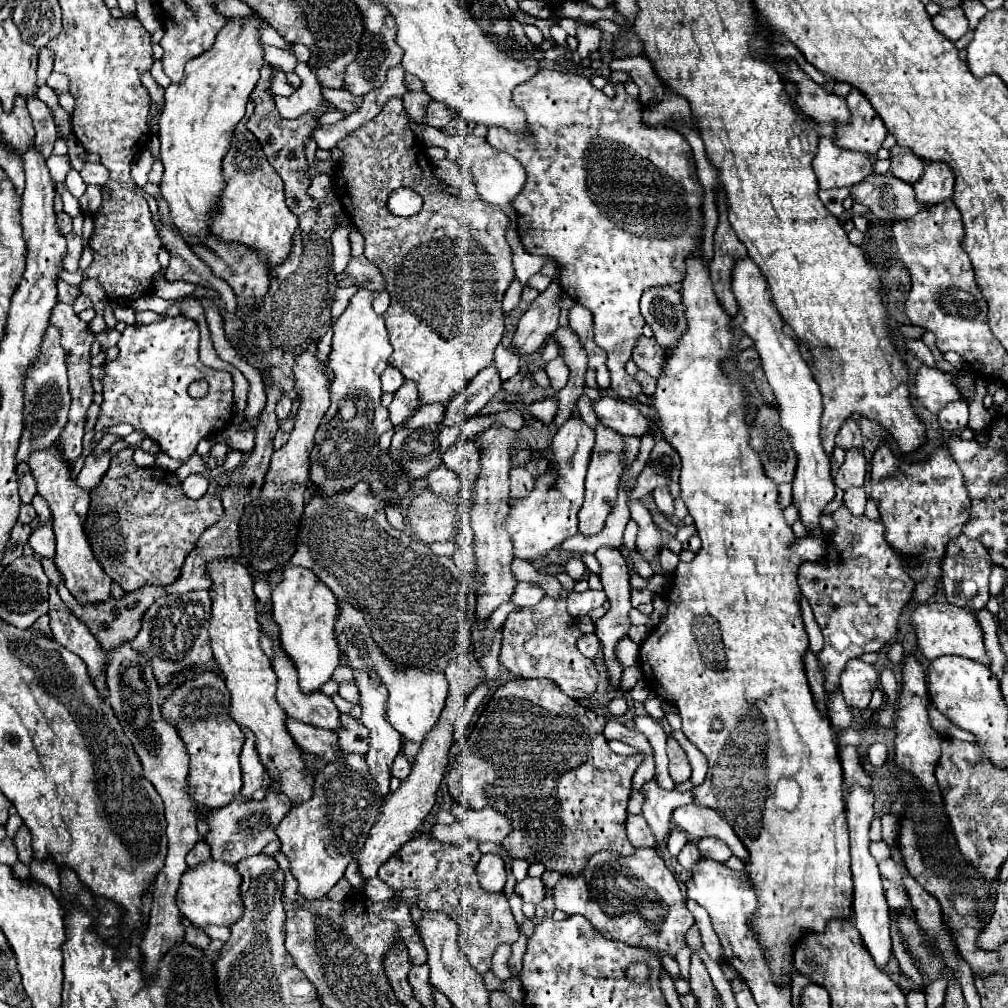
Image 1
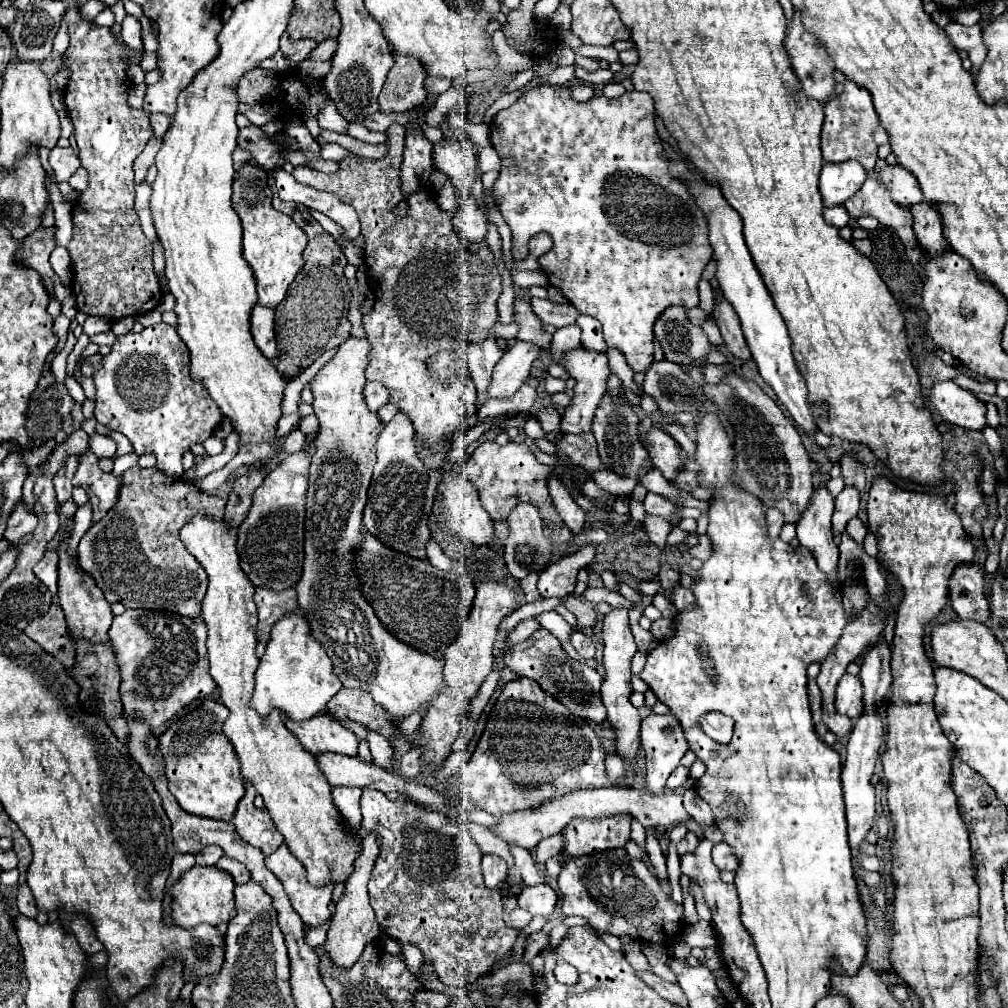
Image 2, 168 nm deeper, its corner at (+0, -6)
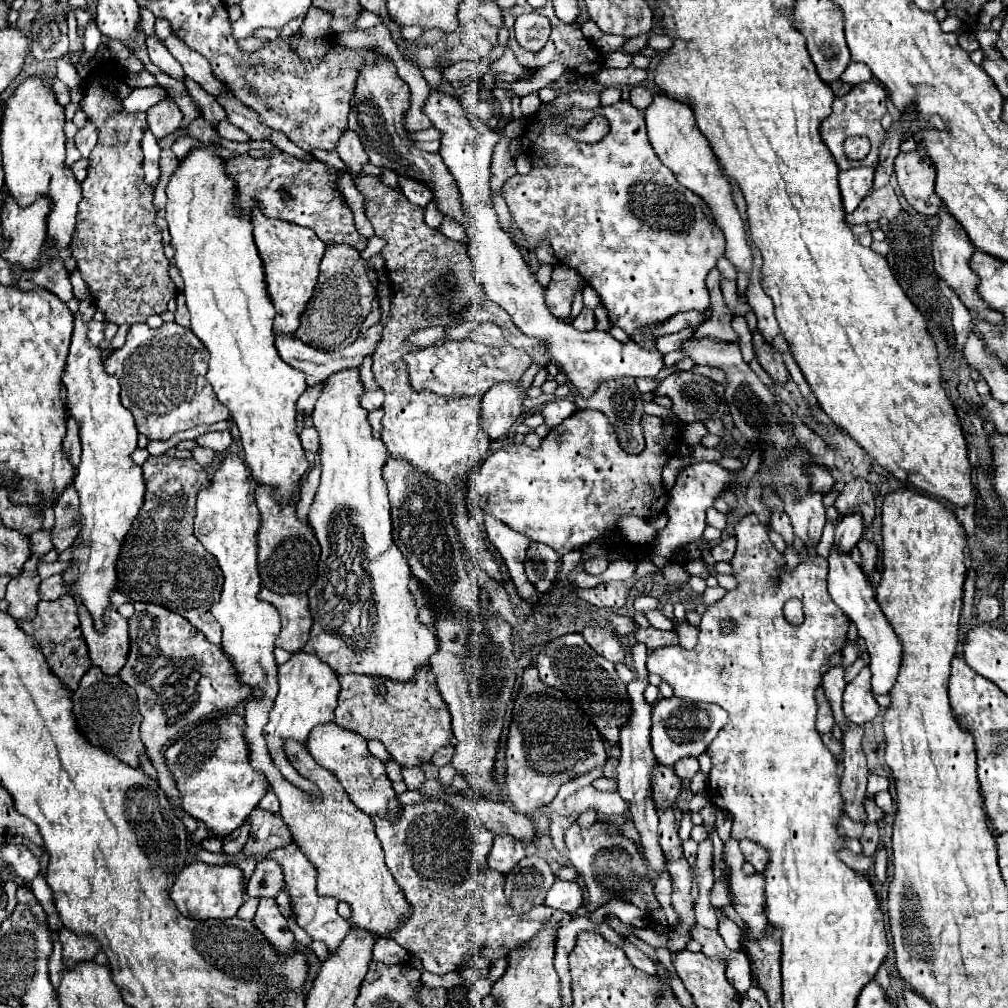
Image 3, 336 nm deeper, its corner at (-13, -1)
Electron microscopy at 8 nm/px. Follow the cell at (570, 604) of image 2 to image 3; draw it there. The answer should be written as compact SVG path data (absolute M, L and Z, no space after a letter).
M612 615L610 625L620 633L620 635L630 635L636 631L636 623L630 617L622 617L622 615Z

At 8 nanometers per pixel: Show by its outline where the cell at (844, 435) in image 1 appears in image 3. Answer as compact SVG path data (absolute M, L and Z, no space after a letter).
M854 479L852 483L846 483L842 493L838 495L834 503L836 511L840 515L850 515L850 513L860 513L864 519L864 527L868 529L872 525L872 519L876 515L874 511L874 497L868 487L866 479Z

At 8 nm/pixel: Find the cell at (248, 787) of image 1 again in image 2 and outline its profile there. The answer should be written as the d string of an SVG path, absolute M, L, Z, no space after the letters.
M247 780L245 782L245 796L239 800L231 822L235 824L235 830L239 832L239 836L243 840L247 840L251 846L259 848L263 854L269 856L283 844L283 836L277 832L269 812L257 810L253 806L255 794L257 792L255 792L253 784L249 784L249 780Z

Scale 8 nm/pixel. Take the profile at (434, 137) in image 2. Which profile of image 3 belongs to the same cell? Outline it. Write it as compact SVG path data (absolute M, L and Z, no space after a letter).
M421 68L423 77L429 83L431 90L436 90L442 81L442 74L435 68Z

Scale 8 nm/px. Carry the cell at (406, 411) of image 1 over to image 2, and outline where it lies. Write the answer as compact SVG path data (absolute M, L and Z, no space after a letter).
M399 410L377 440L377 464L367 490L363 526L393 550L425 558L425 544L429 540L427 518L431 514L437 480L435 470L425 468L423 462L419 462L413 422Z

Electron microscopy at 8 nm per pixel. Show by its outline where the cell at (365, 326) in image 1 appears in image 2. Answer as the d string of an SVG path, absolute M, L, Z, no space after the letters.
M349 336L343 344L337 346L337 354L315 374L311 382L311 390L315 396L313 412L319 418L319 434L315 438L315 454L311 458L309 470L309 490L307 490L307 514L305 514L305 566L303 576L297 584L299 608L303 608L305 616L311 622L313 636L321 640L329 658L335 664L335 672L345 688L359 688L373 696L373 700L391 716L393 722L401 722L413 712L429 710L431 700L445 690L443 678L443 662L425 656L421 652L413 652L413 648L405 648L399 644L395 636L389 636L377 616L373 616L373 608L365 604L365 596L355 592L357 578L353 576L353 558L351 552L361 544L361 528L363 528L363 506L367 500L367 488L371 482L371 472L375 464L375 442L383 430L379 414L369 410L365 402L363 388L367 384L365 368L369 364L371 342L367 338Z

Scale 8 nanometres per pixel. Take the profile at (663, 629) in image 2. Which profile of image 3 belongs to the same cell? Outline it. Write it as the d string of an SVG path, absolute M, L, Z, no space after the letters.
M680 623L680 625L676 625L676 633L678 633L680 645L682 645L684 649L692 649L692 647L696 645L696 641L698 641L698 629L696 629L694 625L690 625L690 623Z

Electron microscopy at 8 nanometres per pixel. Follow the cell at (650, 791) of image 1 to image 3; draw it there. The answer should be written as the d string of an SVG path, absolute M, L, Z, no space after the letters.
M680 697L660 699L652 707L652 751L662 765L674 765L686 755L700 755L726 723L726 711L710 703L694 703Z

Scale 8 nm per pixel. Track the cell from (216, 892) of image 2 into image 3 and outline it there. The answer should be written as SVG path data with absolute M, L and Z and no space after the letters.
M194 861L186 865L170 887L170 899L178 911L190 919L228 919L234 917L244 903L242 871L236 865L206 865Z

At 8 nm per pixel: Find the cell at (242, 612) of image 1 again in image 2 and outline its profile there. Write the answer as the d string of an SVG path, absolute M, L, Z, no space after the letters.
M193 516L193 520L181 528L181 540L185 548L203 564L209 576L209 588L201 610L201 616L209 628L209 672L219 686L221 702L229 708L223 734L235 746L241 762L241 774L265 800L265 808L269 810L275 828L283 834L291 854L305 866L307 880L313 886L345 882L349 872L353 872L355 858L359 856L359 836L345 832L345 826L335 812L331 786L317 768L315 756L301 748L301 742L285 728L281 714L273 710L269 716L259 716L259 712L251 708L251 698L255 692L253 676L259 668L259 658L255 654L257 608L253 602L255 586L239 566L235 548L237 532L229 530L223 520Z

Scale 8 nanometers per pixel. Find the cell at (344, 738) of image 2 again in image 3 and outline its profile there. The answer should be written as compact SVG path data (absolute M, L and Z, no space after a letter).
M326 723L326 727L314 727L314 731L310 733L308 751L316 759L316 763L320 763L324 769L328 769L330 773L334 773L338 777L338 781L346 789L350 801L360 811L364 811L366 815L384 817L390 821L394 821L398 817L398 811L402 809L402 805L392 789L384 763L370 755L366 741L362 737L356 737L354 733L338 727L336 723Z

